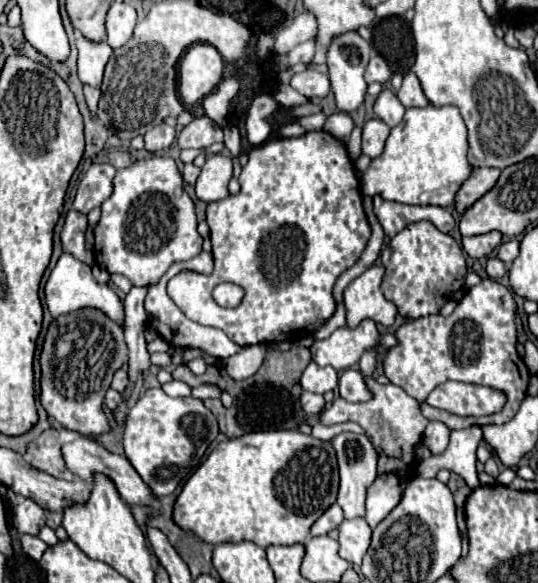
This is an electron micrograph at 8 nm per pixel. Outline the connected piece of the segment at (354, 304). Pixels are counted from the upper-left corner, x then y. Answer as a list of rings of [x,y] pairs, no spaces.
[[[375,264],[345,288],[343,298],[345,298],[349,328],[355,328],[365,318],[373,318],[383,326],[391,326],[395,322],[397,308],[381,292],[383,274],[385,268],[381,264]]]

